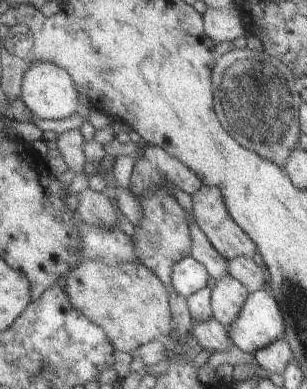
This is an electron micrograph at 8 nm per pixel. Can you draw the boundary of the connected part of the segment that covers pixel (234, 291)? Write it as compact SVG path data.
M230 275L217 279L214 289L211 290L213 318L228 328L238 319L242 306L250 294L248 288Z

